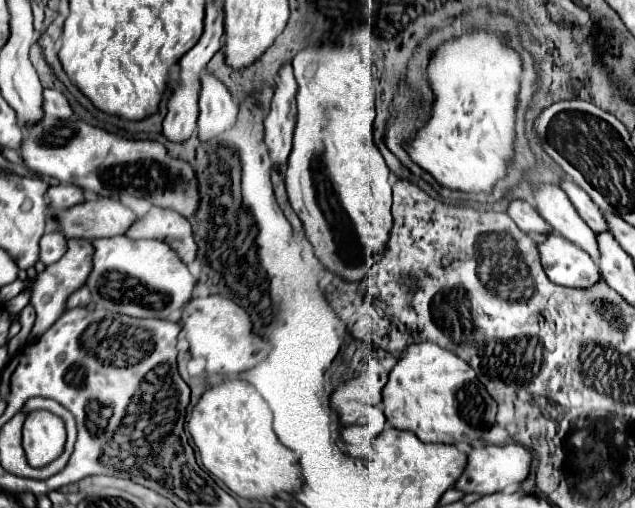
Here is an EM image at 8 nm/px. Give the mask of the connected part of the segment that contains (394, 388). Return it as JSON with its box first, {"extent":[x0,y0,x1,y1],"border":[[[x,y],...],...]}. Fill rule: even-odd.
{"extent":[383,343,497,443],"border":[[[411,343],[383,387],[383,409],[387,423],[413,431],[425,443],[473,443],[495,423],[497,405],[479,383],[477,373],[455,353],[435,343]]]}

